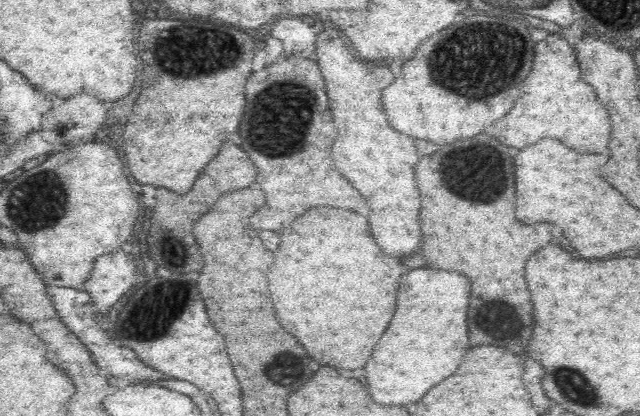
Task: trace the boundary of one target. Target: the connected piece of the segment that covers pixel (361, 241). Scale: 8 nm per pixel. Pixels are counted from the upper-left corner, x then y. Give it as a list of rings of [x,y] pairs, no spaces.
[[[320,206],[304,212],[294,220],[294,224],[280,232],[280,246],[274,252],[274,264],[268,278],[272,304],[278,312],[280,324],[302,342],[306,352],[318,364],[356,370],[368,362],[372,348],[394,316],[402,274],[404,268],[396,262],[396,258],[384,254],[370,236],[366,218],[352,210]]]

